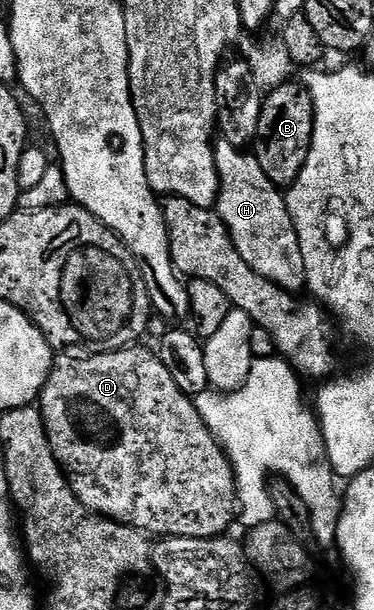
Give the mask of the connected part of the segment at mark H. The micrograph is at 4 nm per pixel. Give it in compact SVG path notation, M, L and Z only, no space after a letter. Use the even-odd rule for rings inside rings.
M219 139L214 145L214 157L218 171L216 211L230 231L236 250L240 250L240 258L256 274L264 274L264 278L276 282L276 286L301 293L306 288L304 254L300 254L300 238L296 226L292 226L283 189L269 180L253 154L232 146L232 142Z

